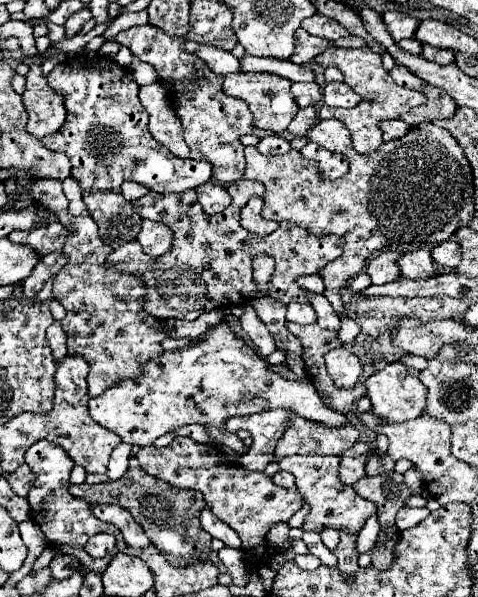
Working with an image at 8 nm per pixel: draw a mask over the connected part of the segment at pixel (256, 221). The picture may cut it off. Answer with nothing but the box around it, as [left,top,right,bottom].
[241,198,279,234]

